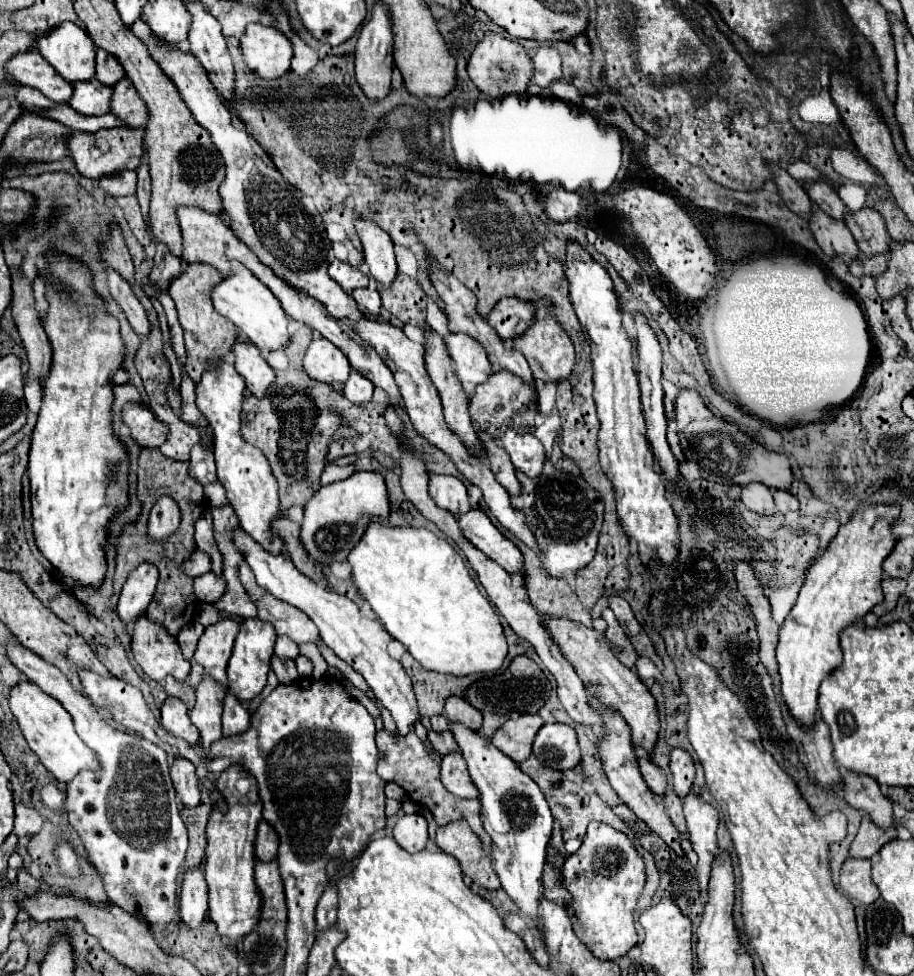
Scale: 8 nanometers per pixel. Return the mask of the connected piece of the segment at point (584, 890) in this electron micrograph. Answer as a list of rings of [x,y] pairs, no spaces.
[[[591,822],[581,848],[567,858],[561,880],[563,888],[571,894],[567,914],[573,930],[595,958],[615,960],[637,944],[633,910],[645,884],[645,866],[625,834],[607,824]]]

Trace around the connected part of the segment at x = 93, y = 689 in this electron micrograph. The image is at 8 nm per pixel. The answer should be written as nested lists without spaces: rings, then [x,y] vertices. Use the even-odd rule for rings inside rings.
[[[87,670],[79,672],[79,676],[81,676],[81,682],[83,682],[83,686],[85,686],[85,694],[87,694],[89,698],[93,698],[93,704],[95,704],[95,706],[111,708],[115,720],[121,722],[129,732],[141,734],[143,738],[147,738],[147,740],[151,740],[153,744],[161,746],[161,750],[165,750],[167,754],[173,754],[173,756],[181,756],[181,758],[191,760],[197,768],[203,766],[203,750],[201,750],[201,746],[199,746],[199,744],[191,746],[191,744],[187,744],[185,740],[167,734],[167,732],[161,728],[161,724],[155,720],[153,712],[147,708],[147,704],[145,704],[143,694],[141,694],[139,688],[125,684],[125,682],[121,682],[119,678],[103,678],[103,676],[99,676],[99,674],[95,674],[95,672],[87,672]]]

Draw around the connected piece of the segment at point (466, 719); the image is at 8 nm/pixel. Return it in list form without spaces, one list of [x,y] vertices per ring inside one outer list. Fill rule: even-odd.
[[[451,696],[445,702],[445,718],[447,718],[449,724],[469,726],[473,732],[477,732],[481,722],[483,722],[481,712],[475,710],[471,704],[467,704],[463,698],[457,698],[457,696]]]

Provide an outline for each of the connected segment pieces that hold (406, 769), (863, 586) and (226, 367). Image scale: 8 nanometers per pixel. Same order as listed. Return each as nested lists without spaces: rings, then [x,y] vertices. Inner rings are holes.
[[[379,730],[377,736],[375,736],[375,742],[377,742],[379,754],[383,756],[383,758],[379,758],[379,764],[377,764],[377,774],[383,780],[401,786],[413,798],[415,804],[419,804],[423,808],[429,808],[437,826],[445,826],[445,824],[455,822],[455,820],[467,820],[471,830],[479,836],[485,854],[491,852],[491,838],[485,834],[485,830],[481,826],[481,820],[479,820],[479,802],[477,800],[467,800],[467,798],[457,798],[443,786],[443,782],[439,778],[441,754],[427,750],[423,740],[417,738],[415,732],[409,732],[407,736],[401,736],[399,732],[393,734],[393,732],[387,732],[387,730]]]
[[[861,504],[857,514],[839,528],[837,536],[809,568],[799,598],[781,626],[777,644],[781,696],[793,720],[805,730],[813,728],[817,722],[817,696],[821,682],[843,662],[839,634],[883,600],[881,564],[893,550],[895,536],[891,534],[891,522],[897,516],[897,506]]]
[[[225,358],[209,360],[209,370],[205,370],[201,382],[195,386],[195,404],[199,412],[209,420],[215,432],[215,462],[217,462],[217,478],[227,492],[227,500],[233,506],[239,526],[259,542],[267,552],[279,554],[283,550],[281,538],[269,532],[269,522],[279,514],[279,498],[277,498],[277,480],[271,474],[269,462],[261,450],[253,444],[245,442],[239,434],[241,428],[241,408],[243,408],[243,390],[245,380],[237,374],[233,362],[225,362]]]

